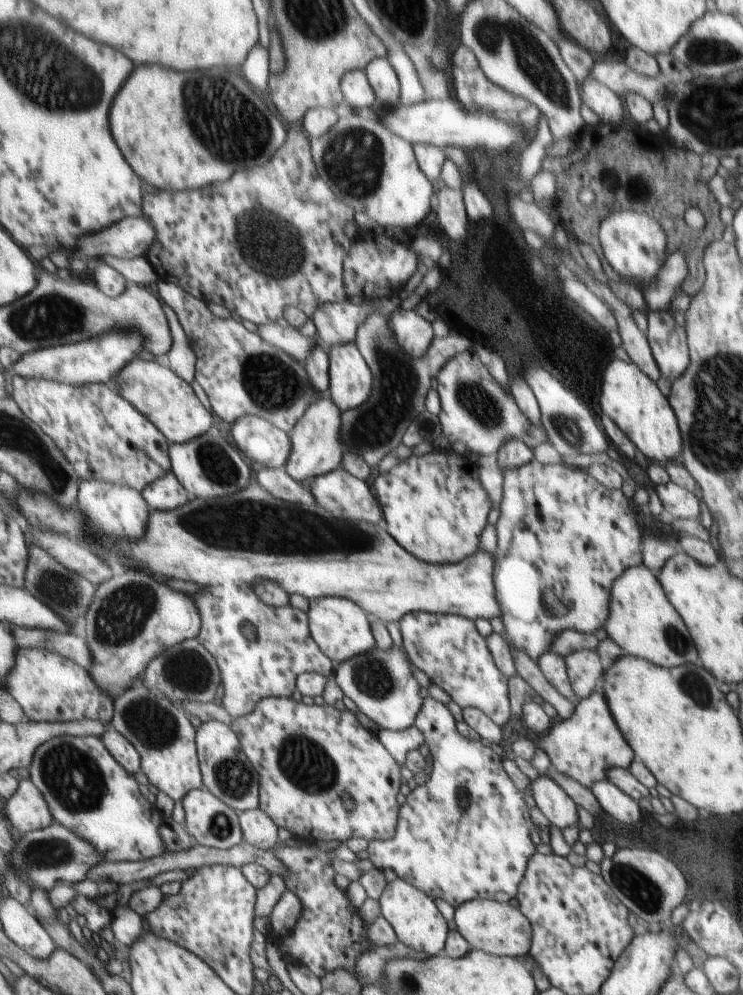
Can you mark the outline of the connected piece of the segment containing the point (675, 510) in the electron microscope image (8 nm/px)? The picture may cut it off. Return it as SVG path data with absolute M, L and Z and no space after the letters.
M668 481L655 488L660 502L662 502L664 515L670 519L697 518L700 517L698 505L700 496L698 493L690 492L678 483Z

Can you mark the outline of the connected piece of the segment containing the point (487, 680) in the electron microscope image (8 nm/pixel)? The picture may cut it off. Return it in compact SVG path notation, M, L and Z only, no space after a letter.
M408 613L399 621L403 646L412 664L420 668L431 683L439 686L460 708L474 707L481 710L499 727L510 718L508 682L496 662L492 662L491 650L476 630L474 620L462 615Z

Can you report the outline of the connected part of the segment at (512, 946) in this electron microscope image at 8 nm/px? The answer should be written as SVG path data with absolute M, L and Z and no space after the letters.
M487 898L468 901L455 909L455 923L456 930L468 941L472 950L525 961L529 956L533 927L521 909L521 902L498 902Z

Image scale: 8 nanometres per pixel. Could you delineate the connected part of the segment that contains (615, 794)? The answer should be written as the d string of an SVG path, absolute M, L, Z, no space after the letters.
M608 780L595 782L590 790L594 793L603 810L612 818L626 824L634 824L640 820L642 812L638 808L638 804L634 802L634 798Z

